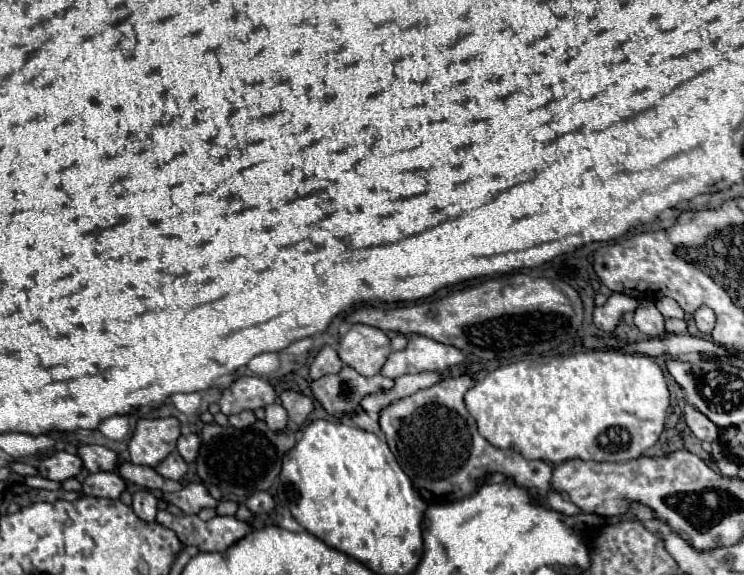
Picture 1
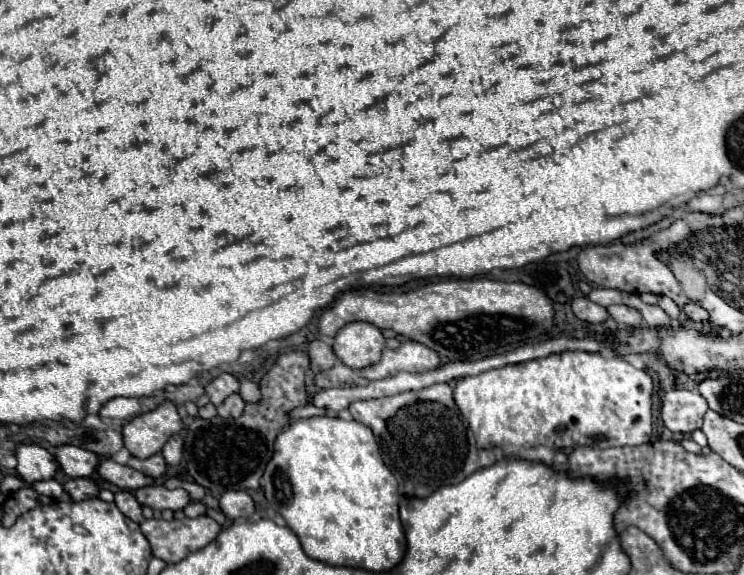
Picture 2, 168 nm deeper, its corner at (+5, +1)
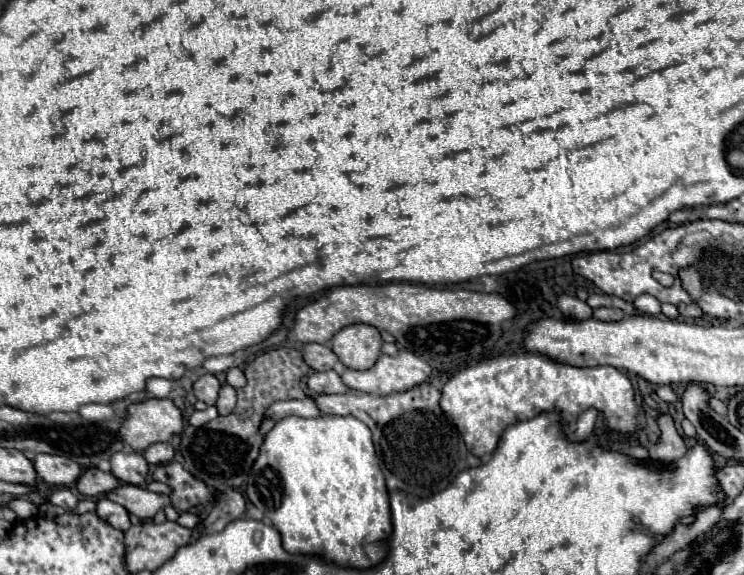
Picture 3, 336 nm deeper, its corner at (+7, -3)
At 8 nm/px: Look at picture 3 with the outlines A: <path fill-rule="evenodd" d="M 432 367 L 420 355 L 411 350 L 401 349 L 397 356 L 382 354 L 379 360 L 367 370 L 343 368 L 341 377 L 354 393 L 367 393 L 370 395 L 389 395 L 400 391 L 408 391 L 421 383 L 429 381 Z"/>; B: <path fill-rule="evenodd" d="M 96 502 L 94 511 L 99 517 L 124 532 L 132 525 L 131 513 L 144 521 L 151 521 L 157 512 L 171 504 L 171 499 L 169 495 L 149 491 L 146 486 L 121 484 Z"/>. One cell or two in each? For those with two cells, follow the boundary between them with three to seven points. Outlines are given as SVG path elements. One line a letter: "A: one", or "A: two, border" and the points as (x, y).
A: one
B: two, border (105, 497), (118, 502), (130, 513)

